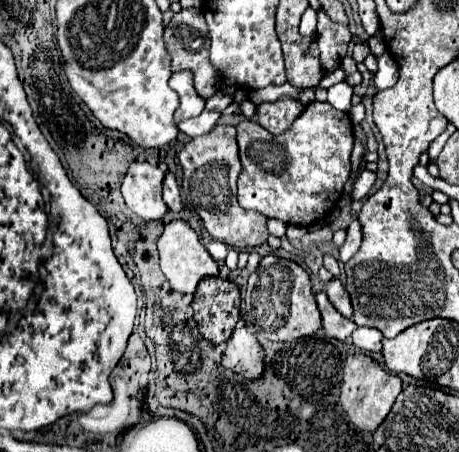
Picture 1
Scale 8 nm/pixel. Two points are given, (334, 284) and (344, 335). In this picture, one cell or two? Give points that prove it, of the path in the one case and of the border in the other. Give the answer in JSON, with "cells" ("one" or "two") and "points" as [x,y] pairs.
{"cells":"two","points":[[325,291],[334,308],[342,316],[352,319]]}

